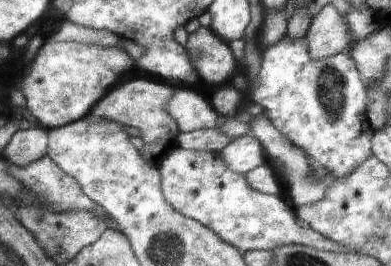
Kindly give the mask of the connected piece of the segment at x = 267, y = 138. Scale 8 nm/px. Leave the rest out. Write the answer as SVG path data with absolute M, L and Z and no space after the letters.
M261 113L260 115L251 115L250 120L251 132L249 135L255 137L267 156L273 157L281 167L283 167L283 175L285 175L285 184L287 189L291 192L291 199L293 199L293 205L295 208L307 207L307 205L313 205L317 201L321 201L325 197L325 189L333 183L333 175L325 175L323 179L317 179L315 177L315 171L311 169L309 165L309 159L305 155L305 151L301 147L295 147L287 137L283 137L275 127L271 124L271 121Z

